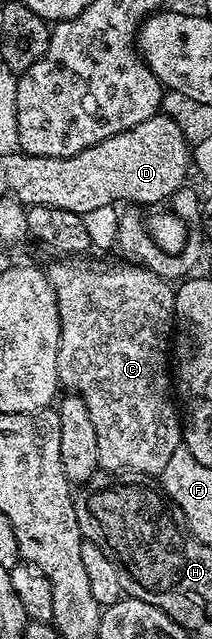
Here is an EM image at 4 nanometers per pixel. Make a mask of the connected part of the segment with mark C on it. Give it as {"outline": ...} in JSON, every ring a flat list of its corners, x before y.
{"outline":[[59,259,56,265,46,266,45,272,57,299,59,312,59,348,57,349,57,375,59,384,74,396,85,399,89,419,93,419,93,431,97,431,97,448,101,459,100,470,112,475,158,475,163,472,165,463,173,456,173,451,181,448,183,426,181,413,173,396,173,373,169,368,169,342,173,337,175,324,175,289,172,282,158,277,153,271,142,269,135,264,123,264,117,269,98,269,95,265,74,265,74,260]]}

